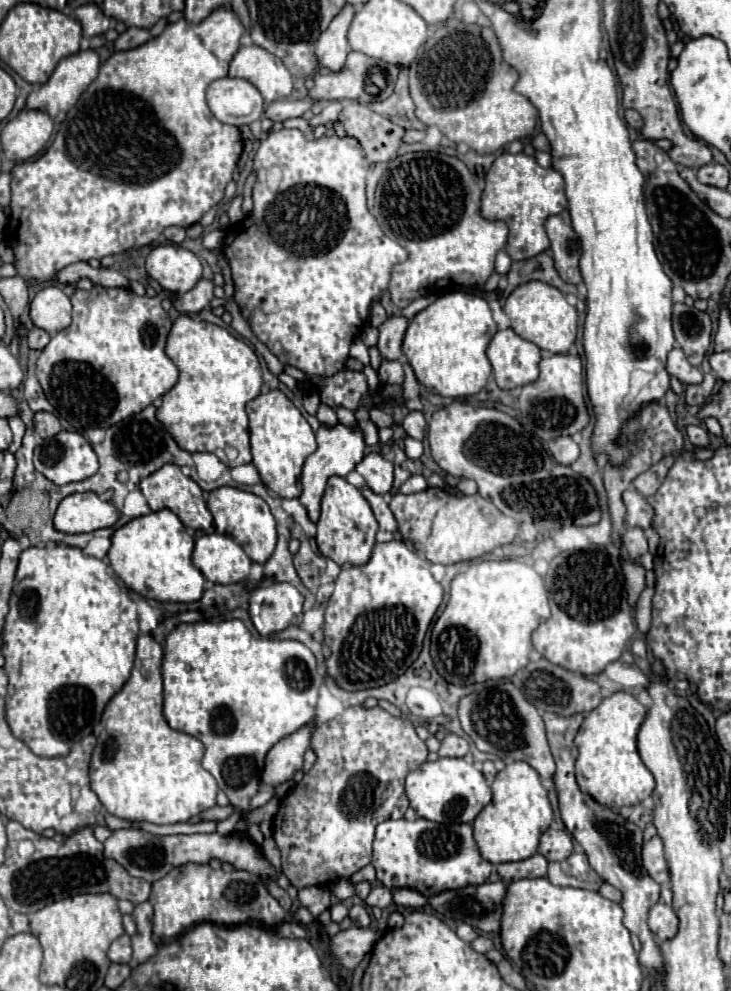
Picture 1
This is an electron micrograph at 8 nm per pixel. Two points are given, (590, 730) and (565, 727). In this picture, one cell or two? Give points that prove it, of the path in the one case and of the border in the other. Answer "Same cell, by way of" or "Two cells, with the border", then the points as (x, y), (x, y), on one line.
Two cells, with the border (584, 714), (584, 721), (574, 738), (574, 744), (577, 746), (578, 751), (575, 763), (576, 782), (584, 794), (594, 798), (598, 804), (610, 808)

